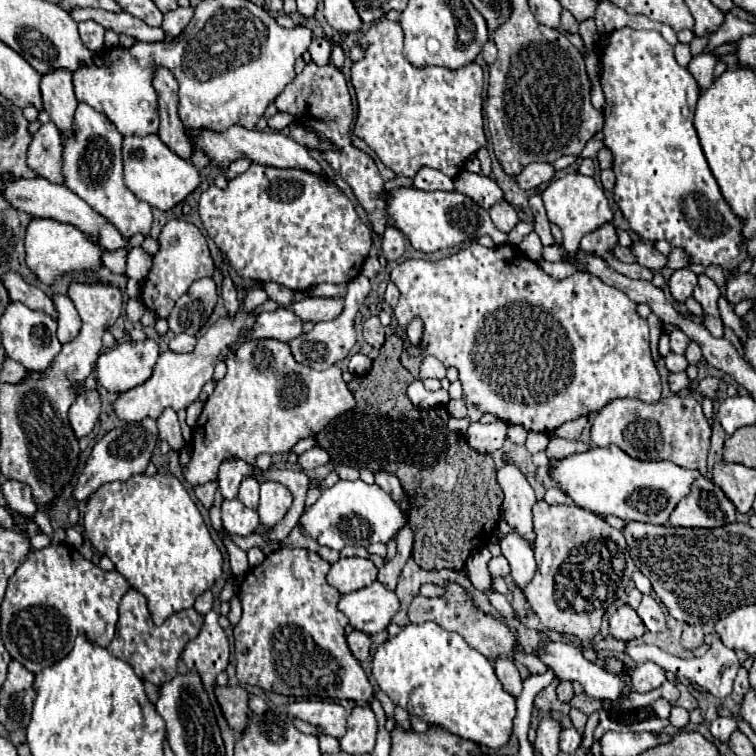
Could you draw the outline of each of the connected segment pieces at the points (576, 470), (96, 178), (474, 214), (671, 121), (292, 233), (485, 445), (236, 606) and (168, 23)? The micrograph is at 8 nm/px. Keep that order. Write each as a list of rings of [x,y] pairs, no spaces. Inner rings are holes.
[[[616,444],[604,448],[592,446],[586,452],[576,452],[554,460],[550,466],[550,478],[576,506],[594,514],[648,524],[666,524],[672,508],[676,508],[676,504],[688,494],[690,484],[700,476],[702,474],[698,470],[686,470],[672,462],[634,460]]]
[[[78,102],[72,122],[72,136],[62,138],[64,146],[64,184],[76,196],[90,204],[100,216],[120,230],[122,236],[148,234],[152,228],[152,210],[146,202],[138,200],[124,184],[122,178],[122,136],[116,126],[102,114],[84,102]]]
[[[402,186],[384,192],[384,202],[388,222],[394,228],[398,228],[420,252],[436,252],[438,248],[452,248],[462,242],[472,242],[482,234],[490,234],[496,244],[508,242],[508,236],[492,224],[490,214],[480,204],[476,204],[474,200],[470,200],[460,192],[444,192],[444,190],[426,192],[414,186],[408,188]]]
[[[612,30],[598,48],[602,62],[600,86],[606,98],[604,144],[614,156],[614,200],[630,222],[630,228],[648,242],[668,240],[672,248],[686,250],[696,264],[720,264],[726,272],[736,268],[748,256],[744,250],[742,220],[726,204],[692,126],[694,108],[700,96],[696,80],[692,80],[692,74],[676,62],[674,48],[656,30]]]
[[[252,162],[244,174],[228,180],[226,188],[210,186],[202,192],[198,212],[208,236],[226,254],[238,276],[256,282],[276,282],[294,292],[306,292],[322,282],[342,284],[354,280],[372,246],[372,234],[358,218],[350,198],[330,178],[296,168],[282,170]]]
[[[496,420],[492,424],[474,422],[474,424],[470,424],[470,428],[466,432],[466,440],[474,450],[484,452],[484,454],[492,454],[498,448],[502,448],[504,440],[508,438],[506,430],[508,430],[508,426],[502,420]]]
[[[234,594],[234,596],[232,596],[232,600],[230,600],[230,612],[228,612],[228,620],[230,620],[230,624],[232,624],[232,626],[236,626],[236,624],[238,624],[240,614],[242,614],[240,600],[238,600],[238,594]]]
[[[178,6],[176,10],[166,12],[166,14],[164,14],[164,22],[162,22],[164,32],[166,32],[170,38],[176,38],[176,36],[186,28],[186,24],[188,24],[190,18],[192,18],[192,14],[194,14],[194,8],[192,8],[192,6],[188,6],[188,8]]]

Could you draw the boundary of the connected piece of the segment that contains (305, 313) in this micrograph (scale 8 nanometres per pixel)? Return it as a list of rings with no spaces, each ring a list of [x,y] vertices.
[[[306,296],[300,302],[292,302],[290,310],[302,320],[302,322],[322,322],[322,320],[332,320],[340,314],[342,308],[342,298],[316,298],[316,296]]]

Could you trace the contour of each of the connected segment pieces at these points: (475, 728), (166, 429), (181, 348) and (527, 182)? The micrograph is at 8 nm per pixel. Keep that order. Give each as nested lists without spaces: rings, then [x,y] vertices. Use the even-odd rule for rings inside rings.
[[[434,622],[408,624],[400,630],[398,636],[388,638],[376,650],[372,660],[372,674],[380,690],[386,692],[394,704],[406,708],[408,714],[416,714],[426,724],[440,724],[448,732],[488,748],[502,748],[510,740],[512,720],[516,716],[516,698],[502,688],[490,660],[470,648],[468,642],[456,632],[448,632]]]
[[[168,408],[168,410],[164,410],[164,414],[156,422],[158,422],[160,438],[166,440],[170,444],[170,448],[180,454],[184,450],[184,438],[180,432],[180,422],[178,422],[176,412],[172,408]]]
[[[178,334],[170,340],[168,346],[172,352],[192,352],[196,346],[196,338],[188,336],[188,334]]]
[[[532,162],[524,166],[522,172],[514,176],[514,180],[522,190],[536,190],[542,182],[550,182],[552,176],[554,176],[554,168],[550,164]]]

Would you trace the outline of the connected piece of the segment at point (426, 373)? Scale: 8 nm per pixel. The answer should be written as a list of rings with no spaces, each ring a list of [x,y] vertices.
[[[432,356],[424,358],[422,366],[420,366],[420,380],[424,380],[424,378],[438,378],[438,380],[446,378],[444,364],[440,364],[440,360],[436,360]]]

